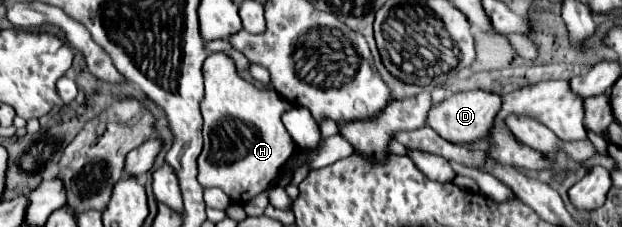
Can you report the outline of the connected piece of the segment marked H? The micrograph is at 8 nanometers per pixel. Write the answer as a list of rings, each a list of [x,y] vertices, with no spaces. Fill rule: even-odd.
[[[223,51],[211,53],[205,59],[203,77],[205,99],[201,101],[201,113],[205,119],[205,147],[197,159],[197,179],[203,189],[217,187],[233,203],[247,203],[267,187],[285,161],[295,153],[295,141],[281,123],[281,115],[291,109],[291,103],[281,99],[277,91],[255,89],[243,81],[237,75],[233,59]]]

